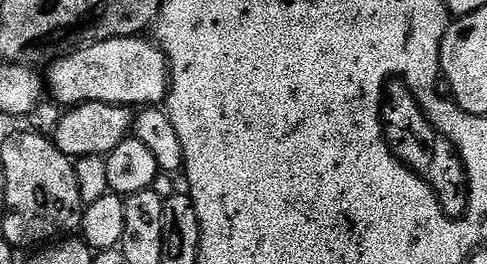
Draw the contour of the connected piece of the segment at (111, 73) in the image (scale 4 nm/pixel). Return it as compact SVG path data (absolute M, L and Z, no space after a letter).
M120 36L114 40L98 40L95 44L86 44L54 59L47 68L48 95L62 106L87 102L160 105L169 95L169 59L152 39L145 39L141 36Z

